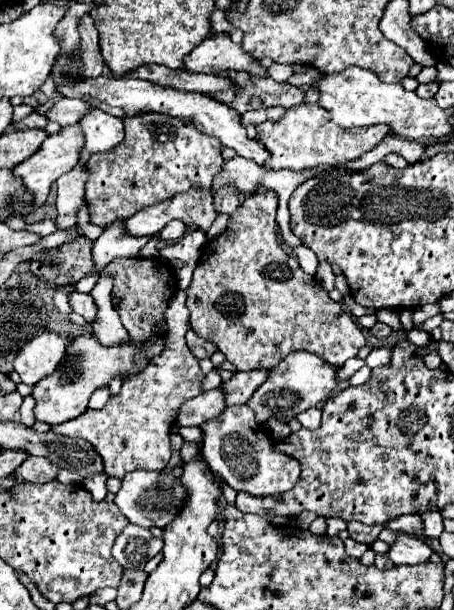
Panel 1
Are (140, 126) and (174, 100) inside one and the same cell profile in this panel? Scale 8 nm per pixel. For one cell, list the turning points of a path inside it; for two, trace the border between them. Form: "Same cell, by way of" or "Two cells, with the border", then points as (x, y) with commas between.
Two cells, with the border (123, 119), (136, 117), (136, 114), (143, 113), (167, 114), (169, 117), (181, 118), (192, 122), (201, 133), (218, 138), (223, 147)

